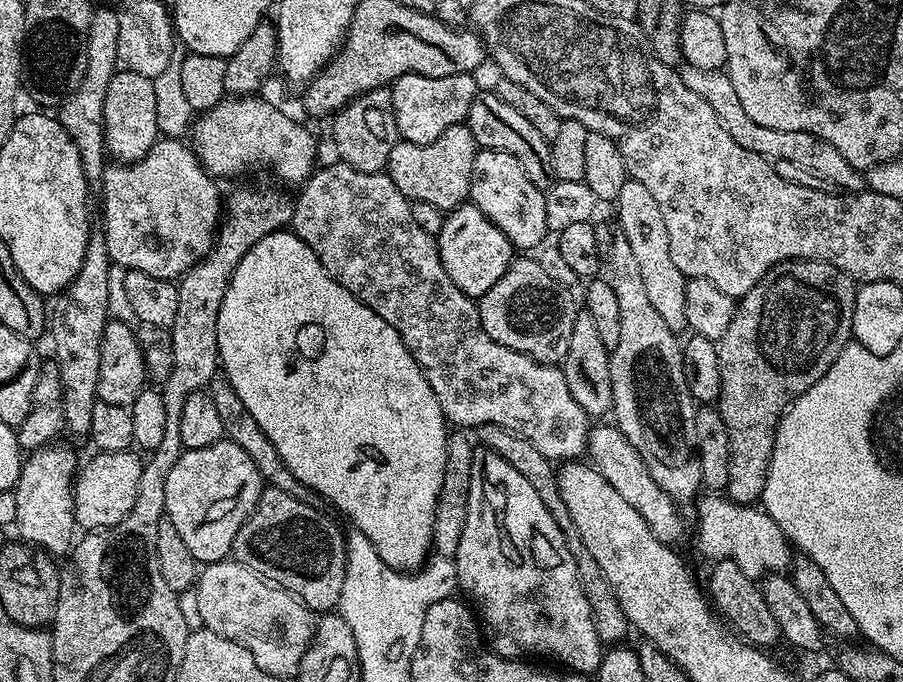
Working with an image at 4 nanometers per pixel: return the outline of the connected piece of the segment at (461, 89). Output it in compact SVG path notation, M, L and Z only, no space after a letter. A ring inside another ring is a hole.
M470 72L450 74L446 78L430 78L422 74L402 74L392 81L390 91L394 102L394 122L398 126L400 140L406 144L429 144L434 142L450 126L463 124L468 111L478 95L477 77Z

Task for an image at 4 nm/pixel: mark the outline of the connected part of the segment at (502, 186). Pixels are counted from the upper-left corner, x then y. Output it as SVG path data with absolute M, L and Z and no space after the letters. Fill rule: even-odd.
M480 148L474 158L470 200L478 210L482 210L482 214L486 214L486 218L490 218L490 222L494 222L494 226L498 226L498 230L502 230L502 234L506 234L513 249L536 250L545 243L549 231L544 192L526 178L526 170L522 170L518 158L493 148Z

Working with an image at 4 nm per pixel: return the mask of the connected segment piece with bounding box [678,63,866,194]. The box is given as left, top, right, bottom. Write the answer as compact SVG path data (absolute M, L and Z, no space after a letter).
M681 63L678 71L682 82L686 82L686 90L694 90L694 94L698 94L698 98L702 102L711 106L714 114L718 114L718 122L722 122L722 126L730 134L730 138L734 138L734 142L738 142L738 146L742 146L742 150L750 150L754 154L764 156L767 160L773 162L785 160L786 163L793 164L796 168L805 168L810 175L825 180L825 182L820 182L839 190L841 193L851 194L865 191L865 173L859 168L850 166L850 162L846 162L846 158L842 158L841 152L834 150L834 146L830 146L830 142L826 142L814 134L806 134L802 130L770 130L770 126L758 126L758 122L754 122L754 118L750 118L750 114L746 114L746 110L742 110L742 102L738 102L738 93L734 91L734 82L730 82L727 71L702 70L698 66L690 66L686 63Z

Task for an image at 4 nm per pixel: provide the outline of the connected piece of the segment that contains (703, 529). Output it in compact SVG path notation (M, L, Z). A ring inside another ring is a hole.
M720 494L705 495L699 504L700 513L696 516L696 548L708 562L734 562L734 566L738 566L738 570L742 570L746 578L754 581L769 574L783 573L791 565L794 552L790 541L778 522L774 522L774 518L770 518L767 512L756 506L736 504Z

